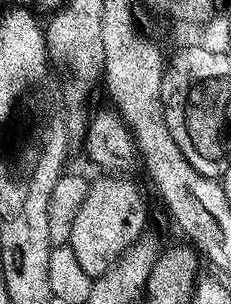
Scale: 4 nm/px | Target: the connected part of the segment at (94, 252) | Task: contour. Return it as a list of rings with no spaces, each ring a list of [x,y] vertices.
[[[100,178],[89,185],[86,200],[82,200],[78,216],[74,216],[74,228],[67,245],[71,246],[82,272],[95,280],[102,277],[128,247],[141,237],[145,231],[143,228],[143,192],[128,178]]]

